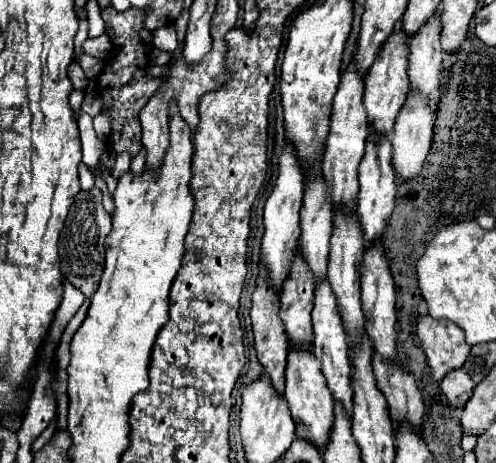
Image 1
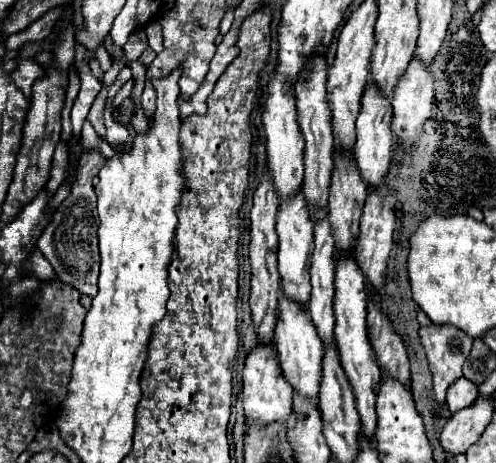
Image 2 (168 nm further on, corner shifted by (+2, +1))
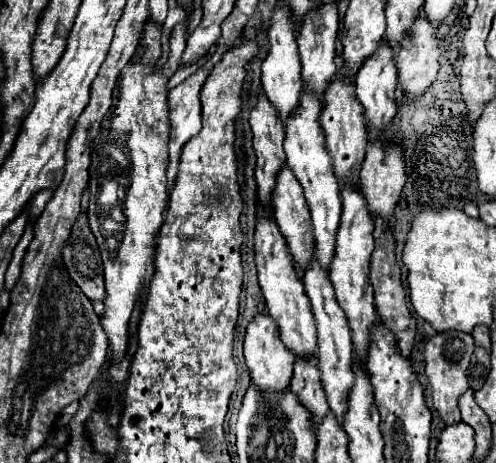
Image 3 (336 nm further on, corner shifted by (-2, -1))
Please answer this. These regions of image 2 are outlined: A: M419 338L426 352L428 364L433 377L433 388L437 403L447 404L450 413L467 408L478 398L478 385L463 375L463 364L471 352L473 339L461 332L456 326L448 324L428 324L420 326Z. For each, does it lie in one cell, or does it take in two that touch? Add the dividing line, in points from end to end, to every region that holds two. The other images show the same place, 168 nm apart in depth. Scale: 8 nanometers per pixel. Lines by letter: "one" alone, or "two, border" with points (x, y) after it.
A: two, border (462, 374), (447, 388), (444, 396), (445, 402)

